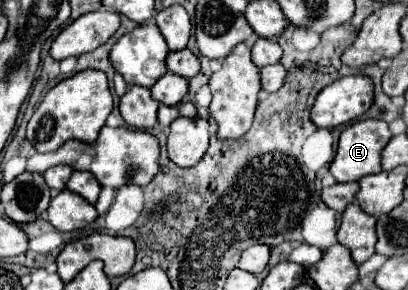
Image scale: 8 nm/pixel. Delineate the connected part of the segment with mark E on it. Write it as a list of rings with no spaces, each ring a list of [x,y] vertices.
[[[360,120],[348,126],[338,140],[338,150],[336,156],[330,164],[330,174],[336,178],[336,182],[356,182],[366,174],[376,174],[380,172],[380,152],[392,138],[388,124],[382,120]]]

